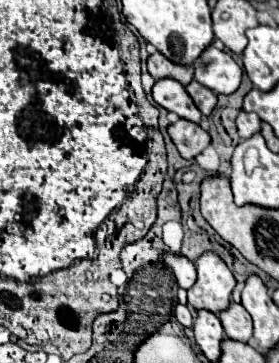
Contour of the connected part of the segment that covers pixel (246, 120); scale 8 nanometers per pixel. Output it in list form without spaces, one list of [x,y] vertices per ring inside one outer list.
[[[240,110],[238,118],[236,118],[236,126],[238,126],[240,138],[250,138],[252,134],[260,132],[260,120],[258,120],[258,116],[254,116],[252,112]]]

